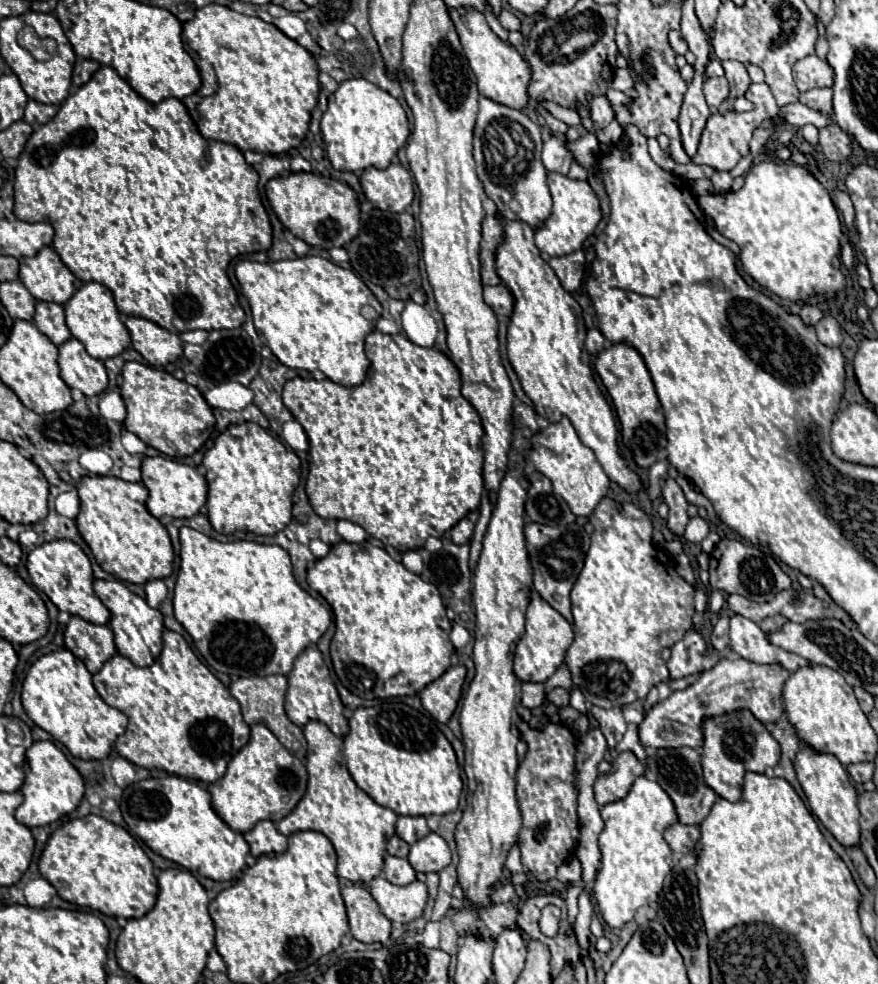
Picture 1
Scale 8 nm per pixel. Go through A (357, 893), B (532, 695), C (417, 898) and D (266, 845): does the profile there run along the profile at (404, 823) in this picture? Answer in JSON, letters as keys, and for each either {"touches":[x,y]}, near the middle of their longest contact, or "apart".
{"A":"apart","B":"apart","C":"apart","D":"apart"}

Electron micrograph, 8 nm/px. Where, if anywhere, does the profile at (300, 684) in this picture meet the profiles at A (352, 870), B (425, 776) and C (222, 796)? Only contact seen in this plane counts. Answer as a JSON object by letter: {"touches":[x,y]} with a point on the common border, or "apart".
{"A":{"touches":[325,724]},"B":{"touches":[348,727]},"C":"apart"}

